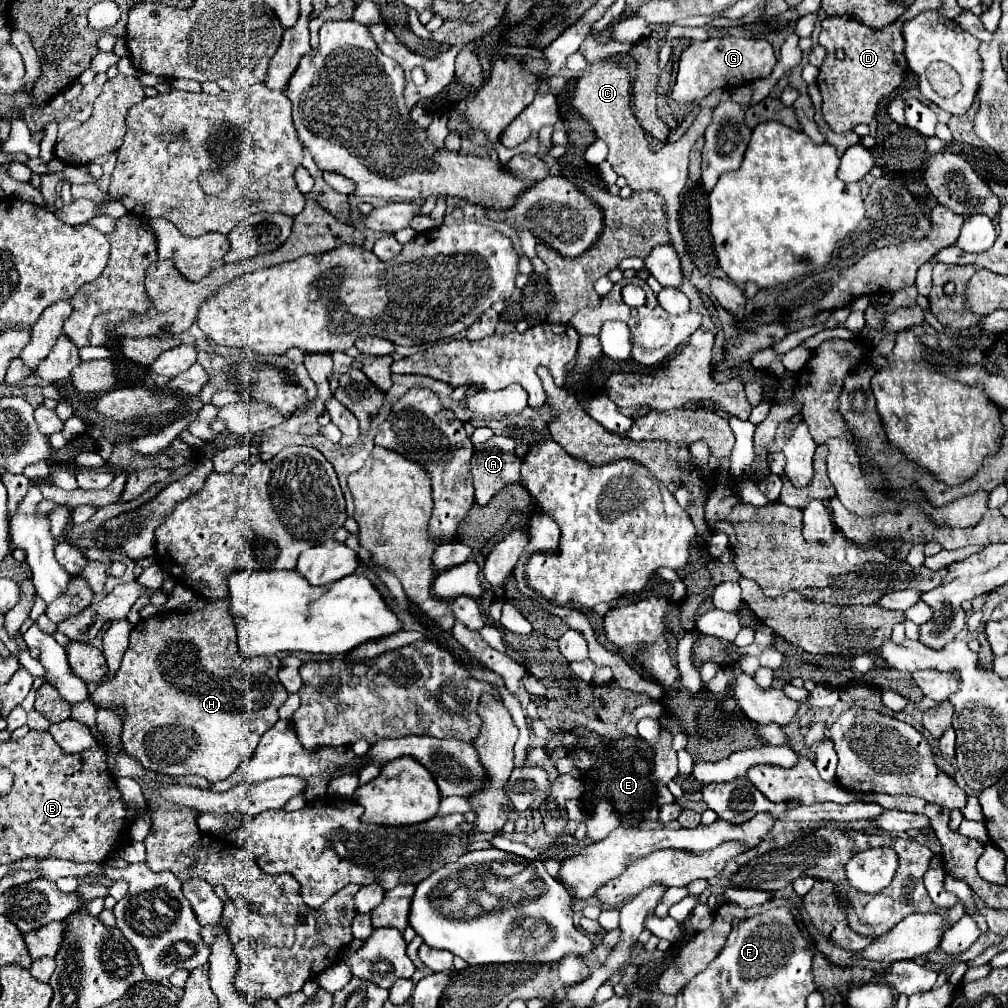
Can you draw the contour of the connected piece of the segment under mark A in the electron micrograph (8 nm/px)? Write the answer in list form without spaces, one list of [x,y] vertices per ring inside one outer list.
[[[495,435],[489,443],[475,447],[471,459],[471,473],[475,485],[475,501],[487,505],[489,499],[503,487],[521,483],[521,457],[515,455],[515,443],[511,437]]]

